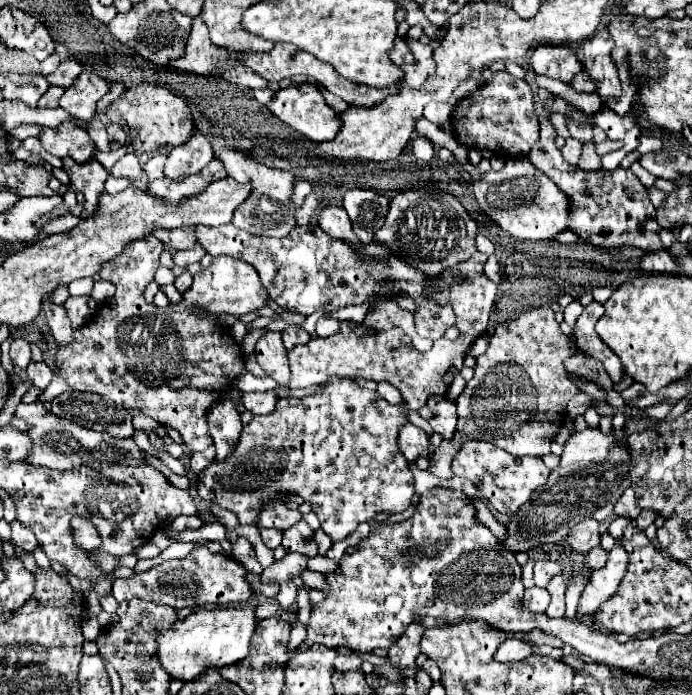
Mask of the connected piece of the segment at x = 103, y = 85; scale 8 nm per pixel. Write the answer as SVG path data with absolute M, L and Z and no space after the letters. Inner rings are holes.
M81 72L71 88L59 100L59 106L65 108L69 114L89 122L95 116L97 100L109 90L105 78L95 72Z

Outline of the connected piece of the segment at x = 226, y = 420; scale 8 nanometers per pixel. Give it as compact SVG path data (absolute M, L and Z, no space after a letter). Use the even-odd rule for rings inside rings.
M227 398L215 402L207 410L207 426L217 448L217 460L223 460L227 452L235 448L235 442L239 440L239 430L243 430L235 404Z

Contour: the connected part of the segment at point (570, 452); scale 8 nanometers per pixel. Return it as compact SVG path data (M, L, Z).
M597 428L575 432L565 444L561 464L549 474L537 500L529 500L519 508L519 514L509 522L509 536L501 544L511 552L527 552L541 544L565 542L569 528L583 518L591 516L599 522L607 520L613 514L613 504L631 486L629 470L629 448L619 446L613 434L605 436Z

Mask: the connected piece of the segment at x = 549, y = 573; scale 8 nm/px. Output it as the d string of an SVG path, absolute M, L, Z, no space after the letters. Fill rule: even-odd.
M537 560L535 562L535 584L545 588L547 582L561 572L561 566L557 562L549 562L549 560Z

